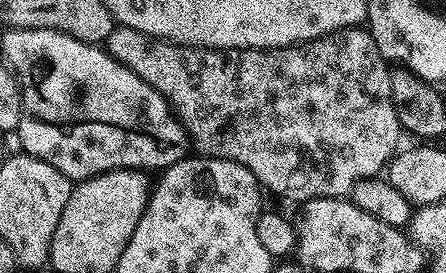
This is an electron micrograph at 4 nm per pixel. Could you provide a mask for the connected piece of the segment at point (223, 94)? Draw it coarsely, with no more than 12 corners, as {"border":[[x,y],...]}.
{"border":[[370,30],[275,50],[105,49],[205,158],[291,202],[400,145]]}

